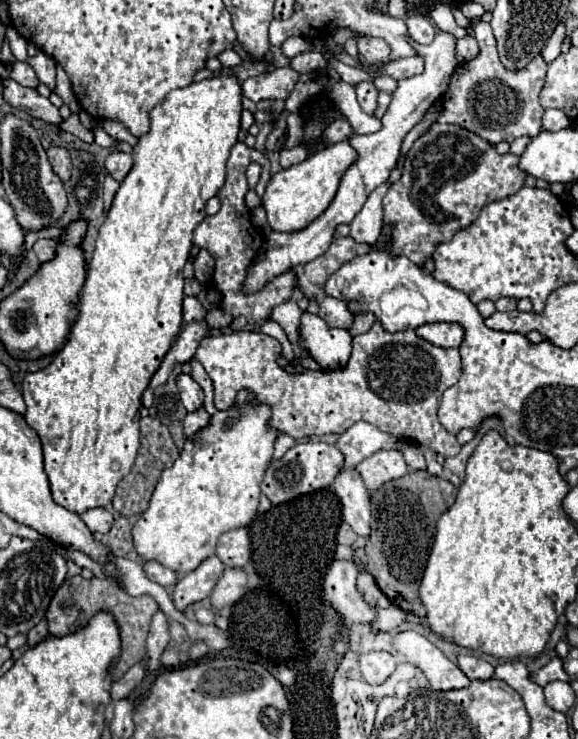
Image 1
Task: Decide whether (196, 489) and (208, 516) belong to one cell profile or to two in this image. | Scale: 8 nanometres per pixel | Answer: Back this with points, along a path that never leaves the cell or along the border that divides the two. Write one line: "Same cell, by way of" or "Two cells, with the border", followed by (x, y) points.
Same cell, by way of (210, 499)

